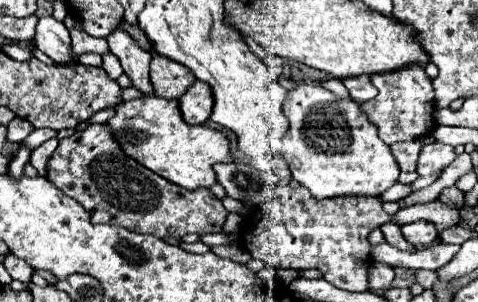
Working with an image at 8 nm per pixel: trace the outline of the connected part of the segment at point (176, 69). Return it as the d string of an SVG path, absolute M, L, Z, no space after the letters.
M155 56L151 60L151 84L159 98L179 100L195 80L197 78L191 74L191 70L179 62L163 56Z

